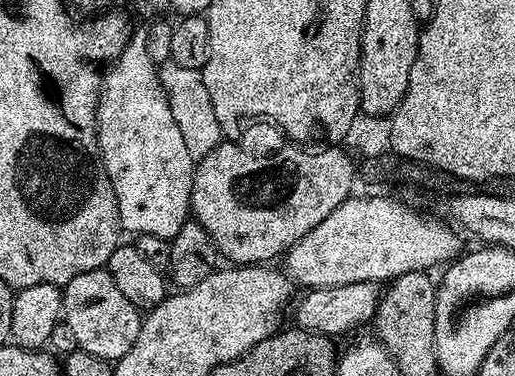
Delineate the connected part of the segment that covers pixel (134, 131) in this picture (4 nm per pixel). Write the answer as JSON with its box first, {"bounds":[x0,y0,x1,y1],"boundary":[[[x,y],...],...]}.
{"bounds":[98,33,196,240],"boundary":[[[131,33],[130,41],[122,49],[120,56],[105,71],[102,93],[98,95],[98,147],[104,168],[112,180],[112,188],[116,192],[122,230],[130,233],[130,236],[151,234],[169,240],[176,236],[176,232],[180,232],[180,228],[184,228],[191,217],[190,197],[196,158],[184,144],[171,103],[167,87],[158,79],[158,66],[152,56],[148,56],[146,34]]]}

